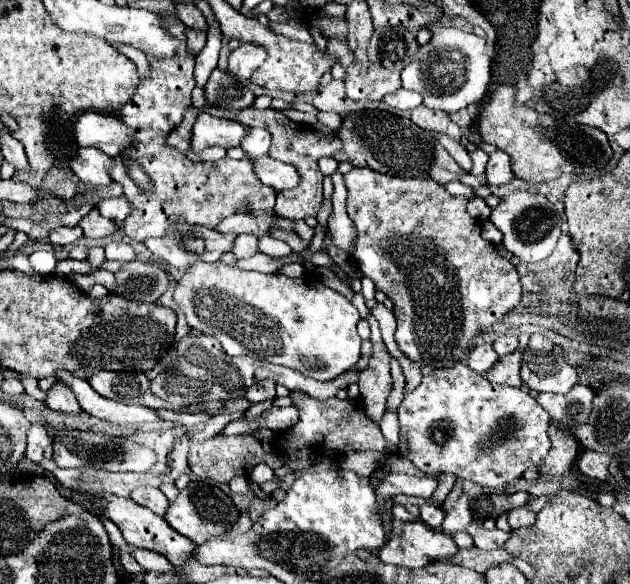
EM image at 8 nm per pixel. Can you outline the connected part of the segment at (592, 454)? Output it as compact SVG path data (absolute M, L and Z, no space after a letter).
M585 451L579 461L577 461L577 467L583 475L591 477L591 479L597 479L597 481L605 481L607 477L607 465L609 465L611 457L607 453L597 453L597 451Z

